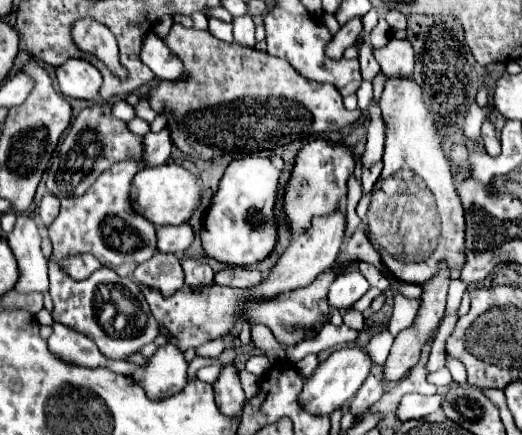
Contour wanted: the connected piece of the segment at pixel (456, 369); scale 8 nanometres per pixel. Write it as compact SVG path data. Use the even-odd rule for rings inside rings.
M446 354L446 366L448 366L454 382L464 384L464 364L462 364L460 360L456 360L454 356L448 356L448 354Z

